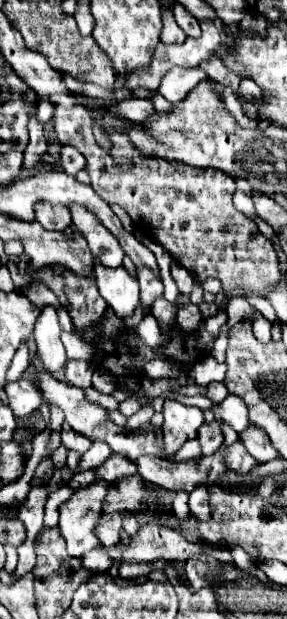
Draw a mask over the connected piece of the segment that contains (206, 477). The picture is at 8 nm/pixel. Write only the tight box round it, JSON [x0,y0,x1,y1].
[132,451,228,491]

